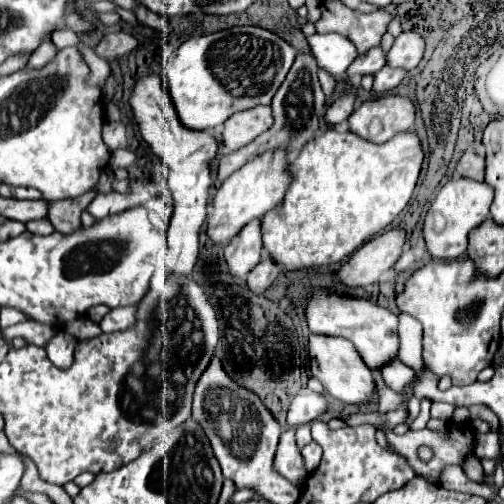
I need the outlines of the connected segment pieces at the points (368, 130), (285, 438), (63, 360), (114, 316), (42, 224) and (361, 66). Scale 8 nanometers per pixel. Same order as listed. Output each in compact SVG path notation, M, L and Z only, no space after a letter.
M386 94L368 102L362 102L348 118L350 130L364 140L382 144L394 134L412 130L416 118L414 102L406 96Z
M288 428L282 432L274 458L274 468L278 468L278 472L282 472L282 476L286 476L296 486L302 480L302 476L308 474L300 448L296 444L296 430Z
M58 332L46 346L48 358L58 368L68 368L76 350L76 338L68 332Z
M124 306L124 308L110 310L104 316L104 320L100 322L102 332L124 332L124 330L128 330L130 326L136 324L136 312L138 312L138 306Z
M46 218L30 220L30 222L26 222L26 228L28 228L28 232L32 232L32 234L40 234L40 236L48 236L48 234L54 232L54 226L52 226L50 220L46 220Z
M374 46L370 48L366 54L360 54L352 66L348 68L348 76L352 74L376 74L380 68L386 66L386 52L382 50L382 46Z

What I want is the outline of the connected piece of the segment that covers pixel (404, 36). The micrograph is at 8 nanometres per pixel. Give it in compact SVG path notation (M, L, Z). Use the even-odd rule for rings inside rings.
M402 32L388 52L388 64L394 68L412 70L424 54L424 38L416 32Z

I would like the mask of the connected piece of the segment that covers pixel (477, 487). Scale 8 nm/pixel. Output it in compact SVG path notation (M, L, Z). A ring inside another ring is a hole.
M446 468L446 472L442 474L442 486L446 486L448 490L460 490L466 494L480 494L484 498L492 498L496 494L490 484L482 486L478 482L468 480L468 476L460 468Z

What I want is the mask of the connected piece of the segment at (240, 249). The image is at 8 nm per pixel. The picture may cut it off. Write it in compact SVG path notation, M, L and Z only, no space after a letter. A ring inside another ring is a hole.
M262 218L246 224L224 248L224 258L234 278L244 278L258 264L258 260L262 260L262 256Z

